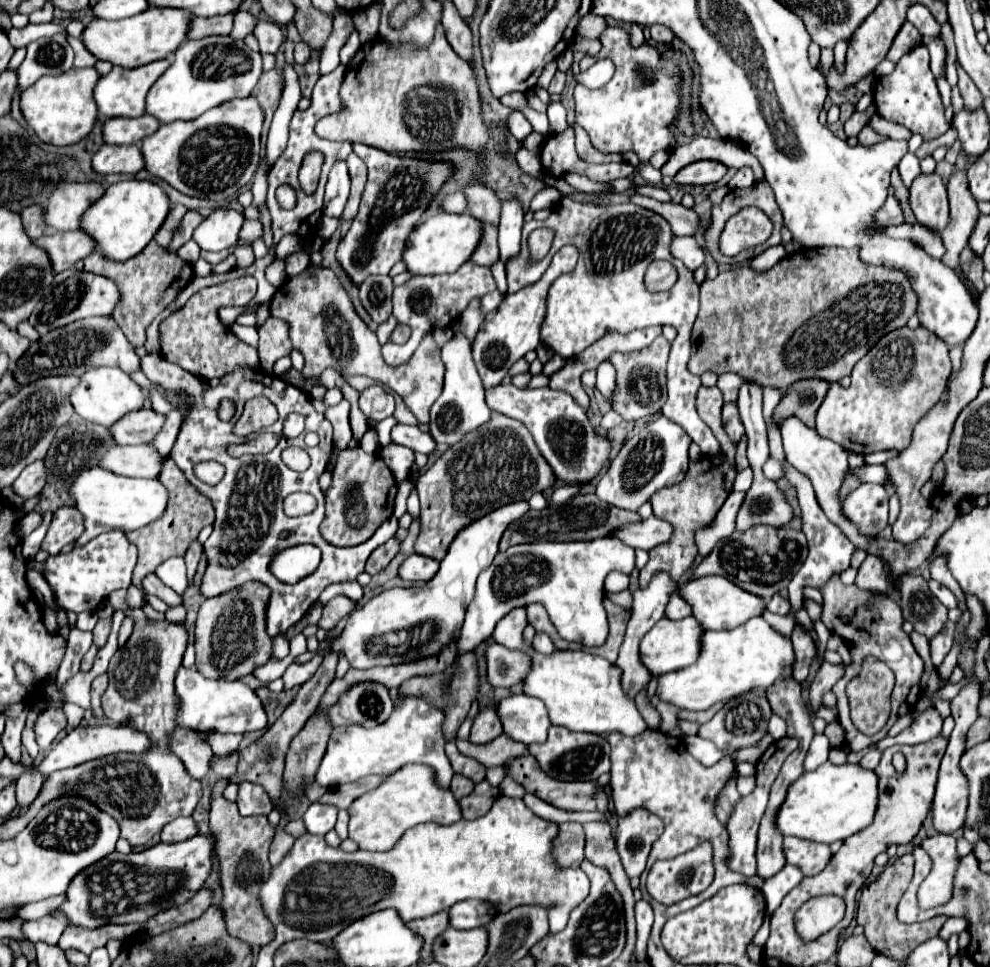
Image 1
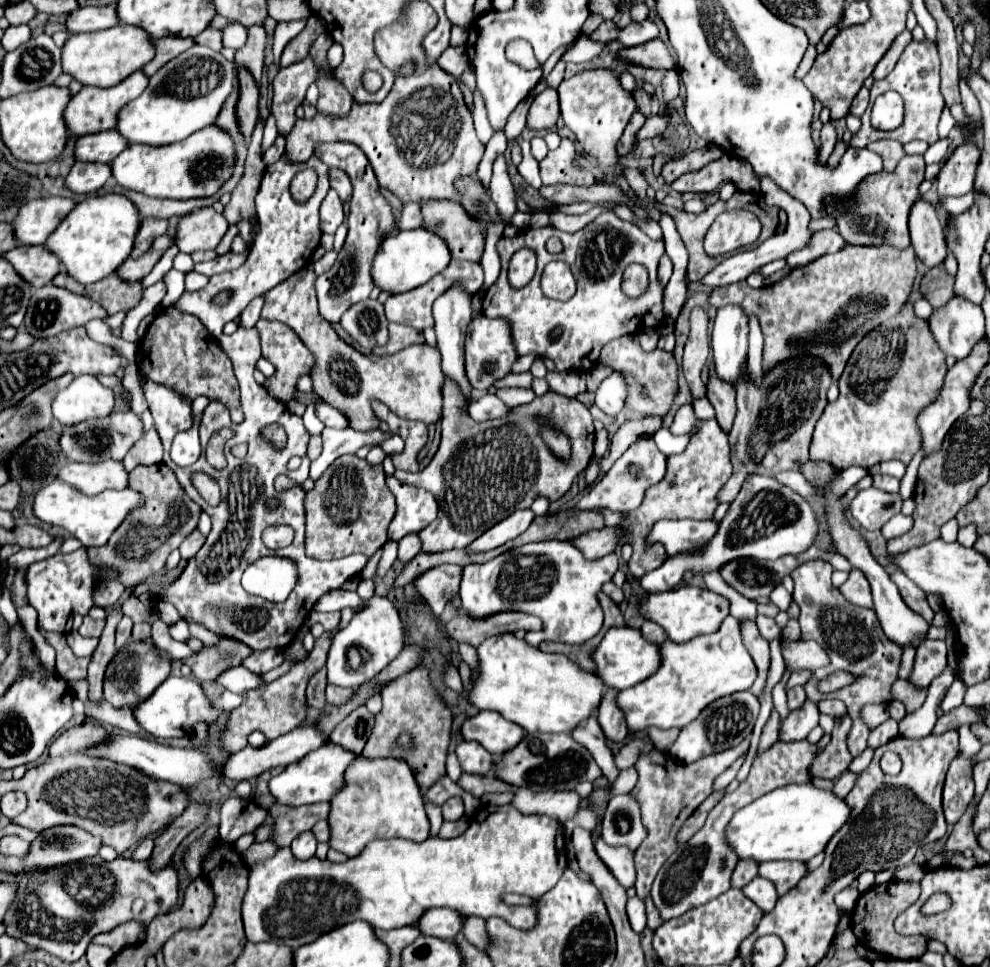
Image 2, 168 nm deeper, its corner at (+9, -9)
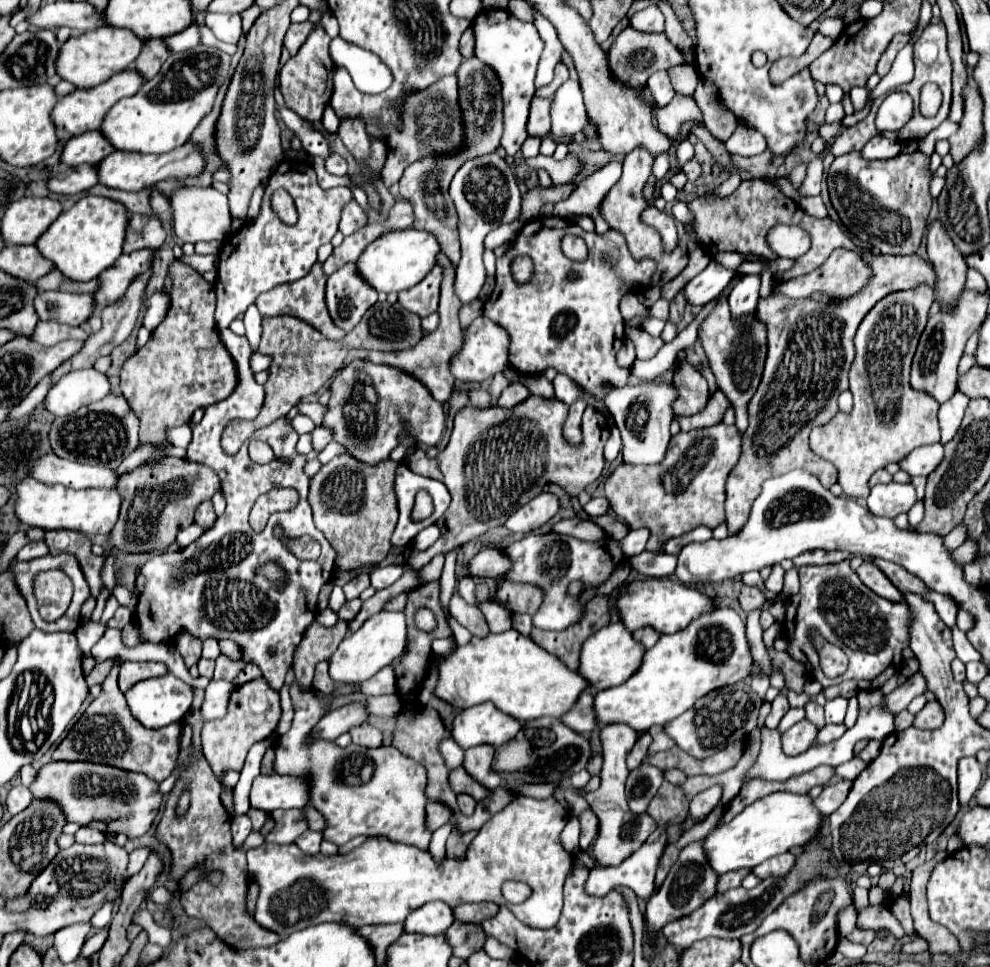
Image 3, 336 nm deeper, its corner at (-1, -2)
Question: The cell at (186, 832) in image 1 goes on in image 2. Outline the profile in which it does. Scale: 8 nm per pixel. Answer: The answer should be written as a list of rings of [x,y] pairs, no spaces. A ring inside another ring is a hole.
[[[146,838],[146,840],[142,840],[140,844],[138,844],[138,848],[132,852],[132,860],[136,860],[136,862],[140,862],[140,860],[146,860],[146,858],[150,858],[150,854],[152,854],[152,848],[154,848],[154,840],[152,838]]]

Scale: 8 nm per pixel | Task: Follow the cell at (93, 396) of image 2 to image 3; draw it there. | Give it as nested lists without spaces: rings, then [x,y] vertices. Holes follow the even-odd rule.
[[[82,369],[64,375],[46,395],[46,409],[56,417],[66,417],[82,405],[96,403],[110,395],[112,387],[104,373],[96,369]]]

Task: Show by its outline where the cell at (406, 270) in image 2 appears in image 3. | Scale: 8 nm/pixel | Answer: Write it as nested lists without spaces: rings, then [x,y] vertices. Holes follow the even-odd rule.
[[[414,227],[404,231],[390,231],[364,249],[364,253],[358,259],[358,271],[376,291],[398,293],[420,283],[424,275],[428,275],[430,269],[436,265],[440,251],[442,247],[438,239],[426,231],[418,231]]]

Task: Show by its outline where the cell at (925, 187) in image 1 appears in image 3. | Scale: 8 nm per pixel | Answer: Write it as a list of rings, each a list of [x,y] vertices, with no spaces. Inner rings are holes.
[[[938,219],[928,223],[926,241],[928,259],[938,275],[934,293],[936,299],[940,299],[942,307],[948,307],[964,289],[968,265],[958,247],[954,247],[954,241],[946,235],[946,229],[942,229],[942,223],[938,223]]]

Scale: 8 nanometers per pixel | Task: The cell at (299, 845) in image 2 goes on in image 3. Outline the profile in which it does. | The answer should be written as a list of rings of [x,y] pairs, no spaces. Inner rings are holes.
[[[304,831],[298,839],[296,839],[296,845],[308,853],[308,855],[316,855],[320,851],[320,843],[322,843],[322,833],[314,833],[314,831]]]

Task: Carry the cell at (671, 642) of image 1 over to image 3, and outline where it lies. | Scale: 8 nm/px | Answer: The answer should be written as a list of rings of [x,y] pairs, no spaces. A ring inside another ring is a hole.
[[[616,621],[616,623],[610,623],[608,627],[602,627],[594,635],[590,635],[590,639],[586,639],[586,643],[582,645],[578,673],[584,675],[590,681],[590,687],[594,687],[596,691],[616,687],[626,679],[630,679],[634,671],[638,671],[638,667],[642,665],[644,653],[646,649],[640,643],[636,643],[632,631],[626,631],[626,627],[622,627],[622,621]]]

